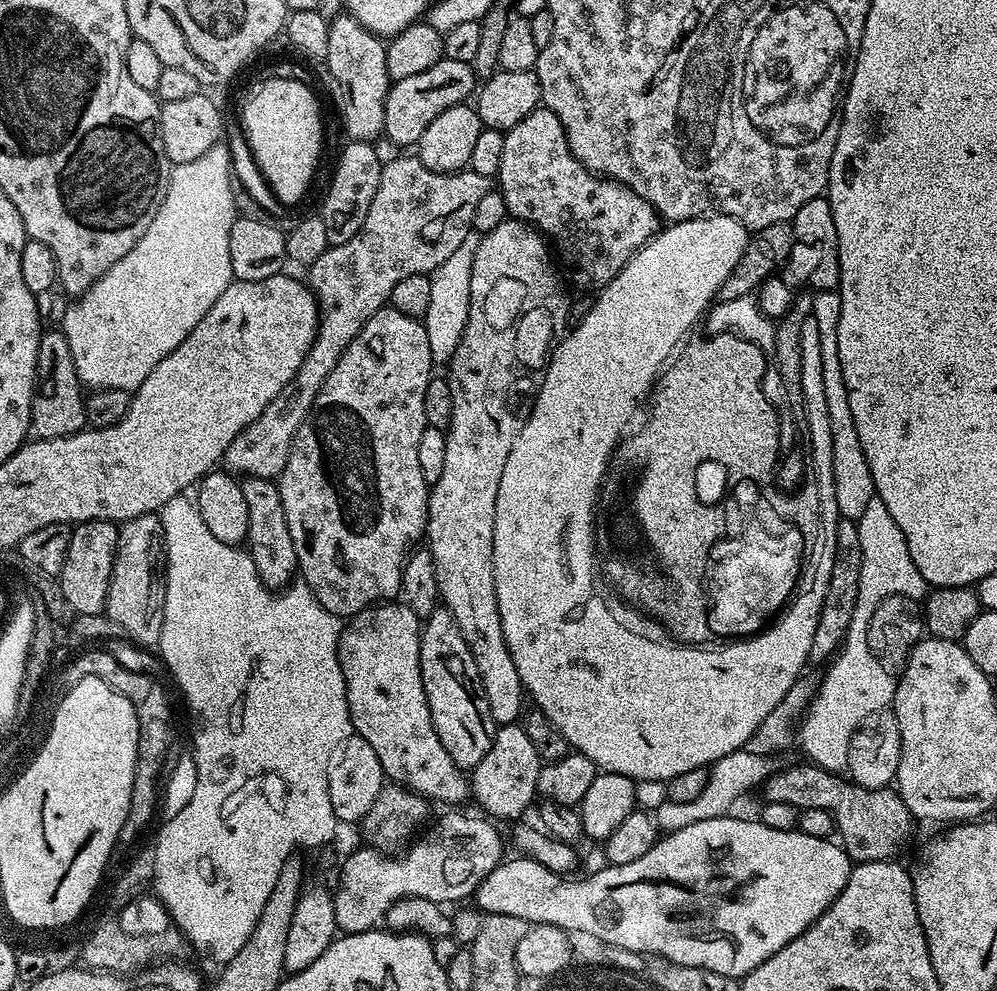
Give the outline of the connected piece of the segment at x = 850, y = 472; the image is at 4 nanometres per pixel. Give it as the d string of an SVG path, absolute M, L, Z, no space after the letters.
M820 290L812 300L810 315L818 321L818 342L822 346L822 386L826 389L826 410L830 413L830 438L834 441L834 502L838 502L841 517L860 520L866 506L877 499L874 474L870 474L870 462L862 454L862 442L858 442L858 426L854 426L854 414L850 414L850 398L846 394L846 382L842 378L842 362L838 362L838 318L842 314L842 298L839 291Z

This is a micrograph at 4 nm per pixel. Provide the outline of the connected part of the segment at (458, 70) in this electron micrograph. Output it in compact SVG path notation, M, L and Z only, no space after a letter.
M445 59L430 66L430 70L422 70L422 74L395 81L389 87L386 98L383 135L398 146L419 145L426 126L430 126L430 122L434 122L442 110L450 110L450 106L465 103L477 88L478 79L472 64Z

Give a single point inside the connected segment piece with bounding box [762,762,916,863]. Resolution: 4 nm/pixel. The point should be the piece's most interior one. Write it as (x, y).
(875, 823)

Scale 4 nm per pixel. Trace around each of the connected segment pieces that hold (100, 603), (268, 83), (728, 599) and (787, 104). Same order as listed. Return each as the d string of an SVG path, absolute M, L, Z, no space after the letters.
M87 520L72 528L66 562L60 571L59 584L66 602L74 606L77 614L101 615L108 597L110 574L114 566L114 554L118 542L118 528L110 520Z
M271 79L262 81L244 104L244 136L273 194L284 204L296 204L307 194L312 175L316 172L316 163L320 160L320 104L305 81Z
M784 530L784 542L798 546L772 548L772 554L766 550L762 556L738 556L736 564L734 556L724 556L722 564L716 564L712 580L714 596L710 600L712 618L706 622L710 641L728 642L733 638L754 636L789 603L790 597L797 591L796 579L800 576L800 563L810 545L802 530Z
M792 8L772 18L756 38L746 74L748 120L752 128L758 134L764 134L768 144L816 144L828 128L840 128L832 122L840 120L844 113L844 99L854 74L859 49L852 48L848 32L838 20L838 14L830 8Z

